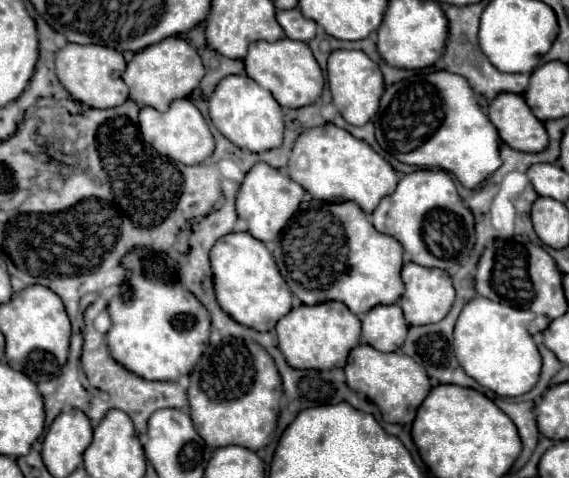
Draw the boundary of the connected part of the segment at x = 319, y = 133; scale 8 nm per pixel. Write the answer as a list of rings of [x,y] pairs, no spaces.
[[[324,124],[304,130],[290,154],[288,176],[298,182],[314,200],[322,202],[356,202],[366,214],[374,212],[378,202],[394,192],[400,176],[398,172],[364,140],[354,138],[344,128]]]

